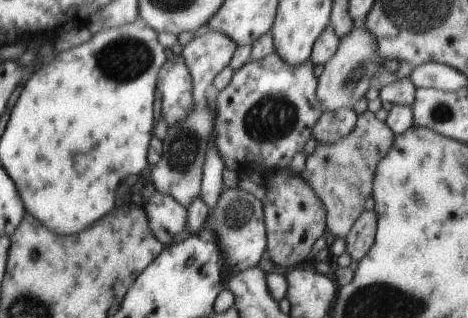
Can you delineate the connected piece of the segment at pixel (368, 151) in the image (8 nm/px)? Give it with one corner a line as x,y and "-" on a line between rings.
369,110
362,112
356,118
354,129
334,143
318,144
315,151
315,172
323,172
327,176
323,188
314,188
316,195
323,201
326,210
326,228
329,235
337,238
345,238
355,221
365,211
365,200
372,195
372,182
378,162
389,152
396,135
387,126
385,121
377,119
374,112

